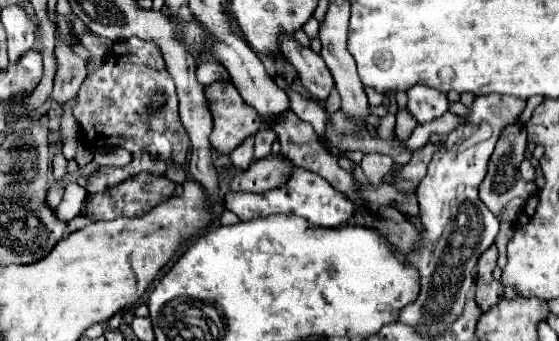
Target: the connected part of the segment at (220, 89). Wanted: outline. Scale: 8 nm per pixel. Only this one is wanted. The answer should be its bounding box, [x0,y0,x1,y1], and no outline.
[204,81,260,153]

